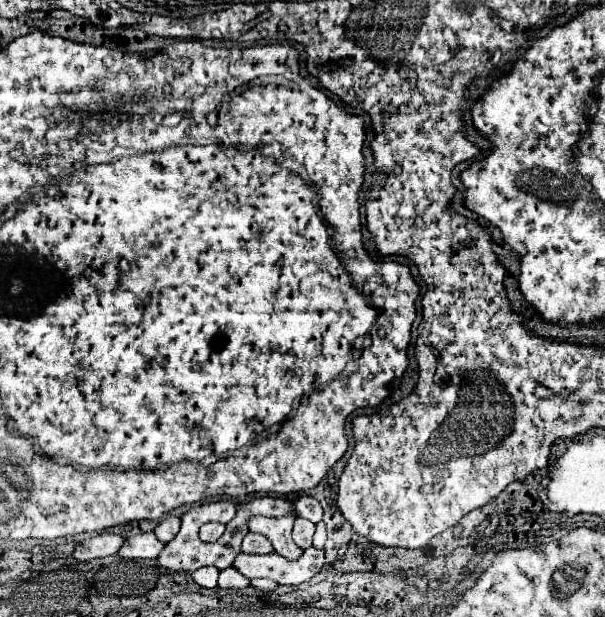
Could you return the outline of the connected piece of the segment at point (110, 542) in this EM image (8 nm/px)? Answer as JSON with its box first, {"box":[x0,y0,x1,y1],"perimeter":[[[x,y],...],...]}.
{"box":[72,534,124,562],"perimeter":[[[98,534],[94,538],[86,538],[74,546],[72,556],[80,562],[104,558],[118,553],[124,538],[117,534]]]}

